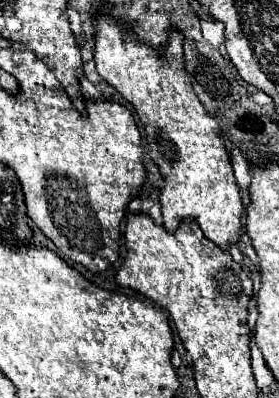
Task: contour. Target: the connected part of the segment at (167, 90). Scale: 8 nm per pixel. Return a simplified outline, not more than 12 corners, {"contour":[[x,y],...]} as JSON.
{"contour":[[109,16],[97,72],[135,108],[163,174],[163,226],[237,244],[243,204],[219,122],[183,66]]}

